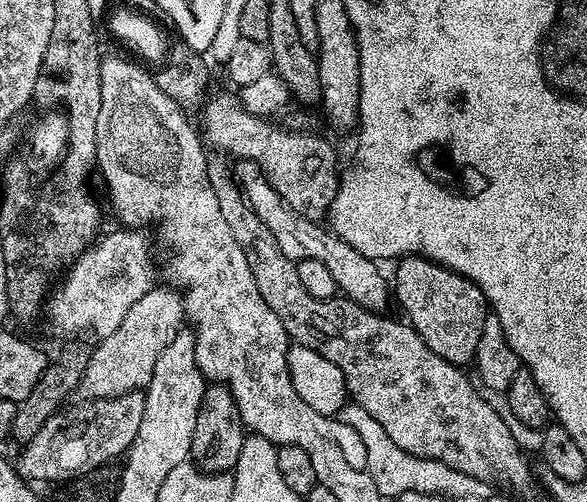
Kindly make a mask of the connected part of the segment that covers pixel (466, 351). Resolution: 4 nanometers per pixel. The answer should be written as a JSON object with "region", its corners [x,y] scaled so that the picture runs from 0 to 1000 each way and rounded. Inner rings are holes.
{"region":[[[729,512],[678,514],[670,552],[670,592],[687,614],[685,629],[717,667],[717,675],[751,715],[784,731],[796,731],[809,717],[819,651],[833,627],[826,588],[799,556],[733,520]],[[693,629],[693,631],[692,631]]]}

